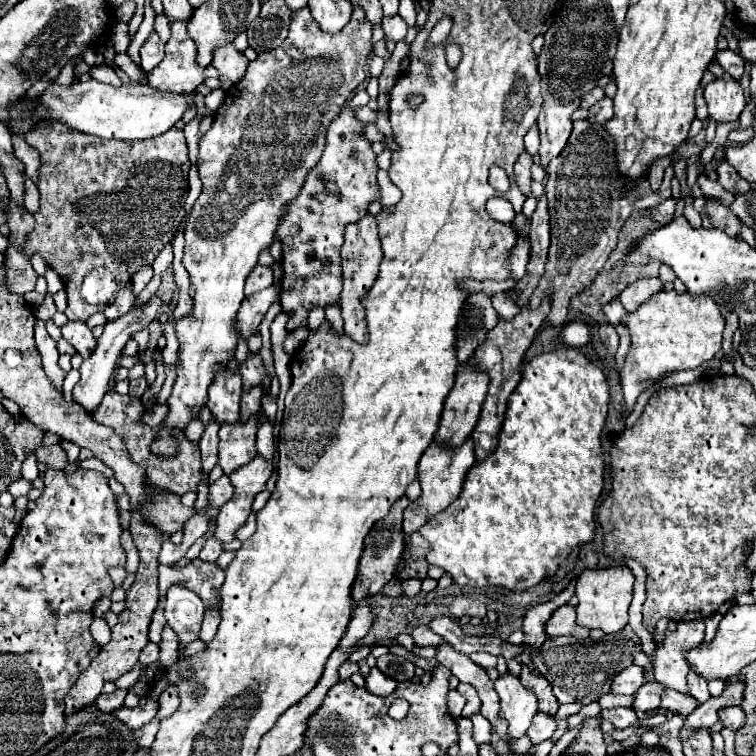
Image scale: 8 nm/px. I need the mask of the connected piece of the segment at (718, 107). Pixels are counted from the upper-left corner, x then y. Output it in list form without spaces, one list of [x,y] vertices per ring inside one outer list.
[[[724,75],[704,87],[704,99],[710,119],[714,121],[738,121],[746,107],[746,97],[738,81]]]

